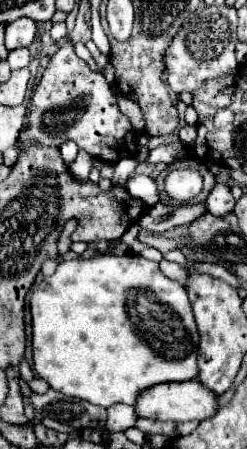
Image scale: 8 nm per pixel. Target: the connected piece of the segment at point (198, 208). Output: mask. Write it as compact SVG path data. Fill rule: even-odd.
M157 203L155 207L143 213L137 225L149 233L165 233L169 229L191 223L205 211L207 211L205 203L197 203L197 205L161 205Z

